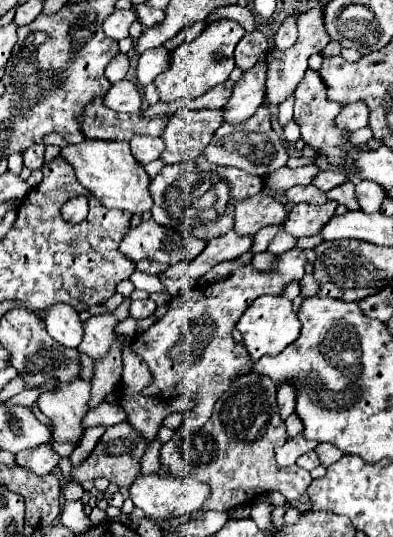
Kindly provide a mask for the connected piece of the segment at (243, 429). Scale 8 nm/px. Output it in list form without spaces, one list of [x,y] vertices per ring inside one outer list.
[[[249,372],[243,378],[239,378],[239,382],[235,382],[217,400],[215,410],[205,426],[201,426],[199,430],[193,430],[193,432],[177,430],[175,436],[167,444],[163,444],[161,464],[165,464],[169,468],[171,476],[191,476],[191,478],[197,478],[197,480],[209,484],[211,494],[207,498],[205,506],[201,508],[201,512],[205,512],[205,510],[223,510],[223,512],[231,510],[235,506],[247,504],[249,500],[253,500],[253,496],[257,496],[265,490],[278,491],[288,501],[299,500],[303,496],[305,488],[309,486],[309,482],[313,480],[307,470],[301,470],[296,464],[285,470],[277,470],[277,466],[275,466],[275,452],[273,450],[277,446],[285,444],[285,424],[277,414],[275,392],[277,390],[275,390],[273,382],[269,382],[269,378],[265,378],[257,372]]]

